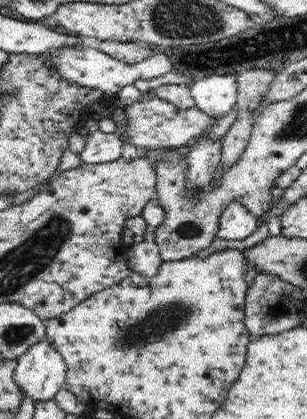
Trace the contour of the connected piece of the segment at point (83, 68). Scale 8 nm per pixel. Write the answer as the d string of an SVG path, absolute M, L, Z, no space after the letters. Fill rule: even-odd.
M79 44L79 46L65 46L65 49L56 51L55 53L47 53L48 58L53 64L59 68L59 73L65 79L71 79L71 82L81 86L93 87L105 93L116 93L123 86L133 85L135 80L151 80L151 78L159 78L167 72L172 72L173 62L163 54L162 49L154 51L149 58L141 60L135 64L126 64L121 60L116 60L101 50L95 50Z

